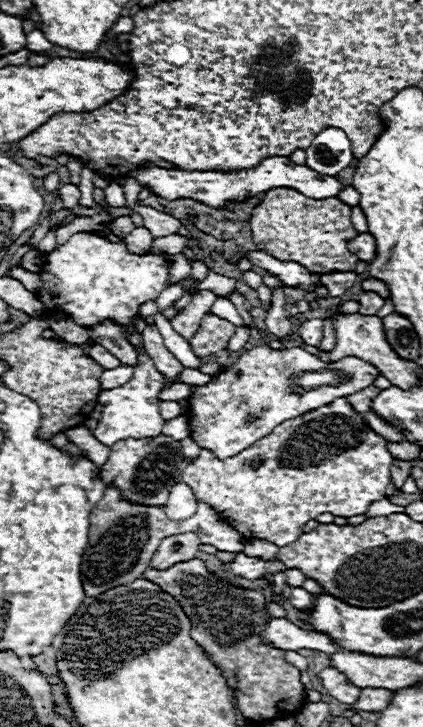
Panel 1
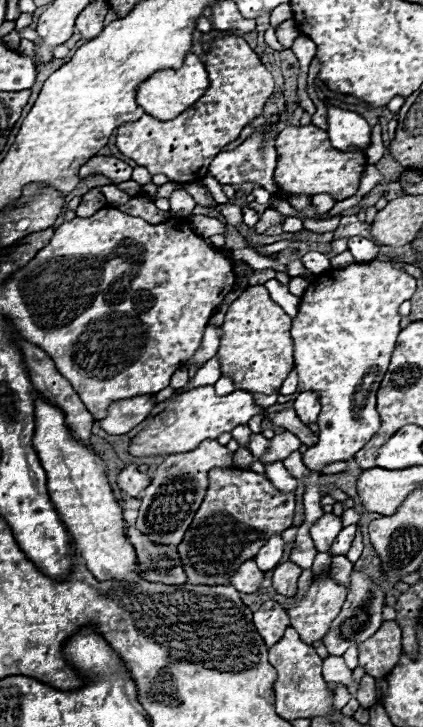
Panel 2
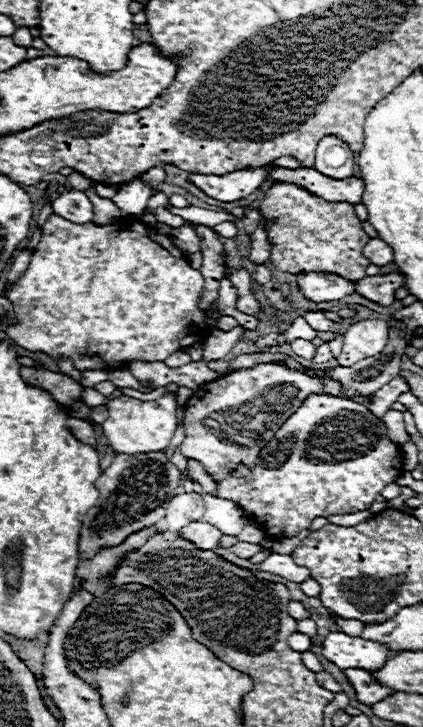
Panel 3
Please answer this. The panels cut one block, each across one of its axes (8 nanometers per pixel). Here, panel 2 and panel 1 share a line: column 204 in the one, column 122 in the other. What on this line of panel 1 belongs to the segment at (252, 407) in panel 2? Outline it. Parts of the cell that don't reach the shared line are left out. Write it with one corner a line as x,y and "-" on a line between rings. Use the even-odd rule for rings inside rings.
132,332
130,334
130,342
132,342
132,346
138,352
138,364
134,366
132,380
126,382
124,386
118,386
118,388
100,392
100,398
98,398
100,404
102,404
102,412
100,412
98,426
94,428
92,434
104,446
112,446
118,440
126,440
126,438
158,436
162,432
162,426
164,426
164,418
158,412
158,408
160,408
158,392
160,392
164,380
160,378
160,372
156,370
152,358
146,354
146,350
142,346
142,336
138,332

